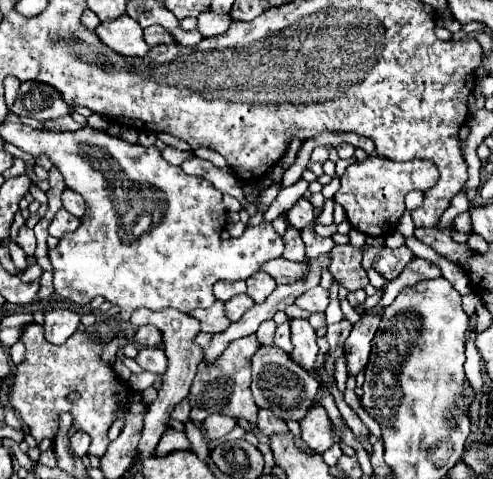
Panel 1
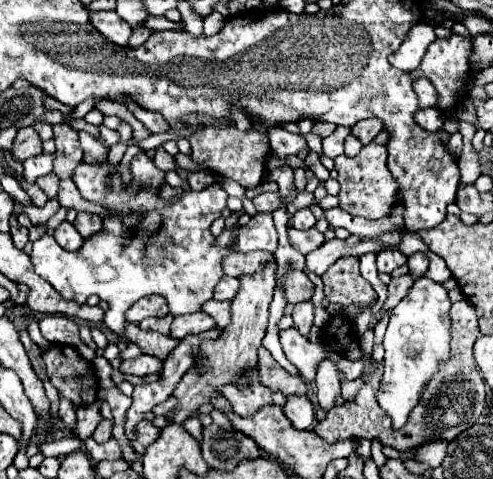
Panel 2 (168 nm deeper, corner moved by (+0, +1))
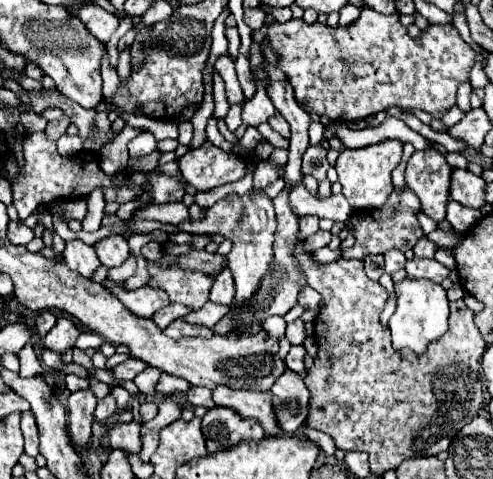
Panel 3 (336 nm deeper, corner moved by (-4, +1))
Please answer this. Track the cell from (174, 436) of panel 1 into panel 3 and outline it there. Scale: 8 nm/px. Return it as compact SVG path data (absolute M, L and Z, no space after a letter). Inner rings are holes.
M116 423L108 429L108 439L114 449L126 449L130 453L140 453L140 423Z

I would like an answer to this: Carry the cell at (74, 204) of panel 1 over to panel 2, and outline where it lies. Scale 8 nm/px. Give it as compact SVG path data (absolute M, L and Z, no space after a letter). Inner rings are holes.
M78 213L78 219L76 219L76 231L84 237L84 239L90 239L92 235L100 233L102 231L102 219L98 215L90 215L90 213Z

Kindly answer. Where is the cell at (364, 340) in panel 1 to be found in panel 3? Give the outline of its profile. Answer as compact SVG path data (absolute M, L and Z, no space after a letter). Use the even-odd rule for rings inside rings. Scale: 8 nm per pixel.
M418 259L406 261L406 275L408 279L428 279L434 283L442 283L448 277L448 269L440 265L436 259Z

